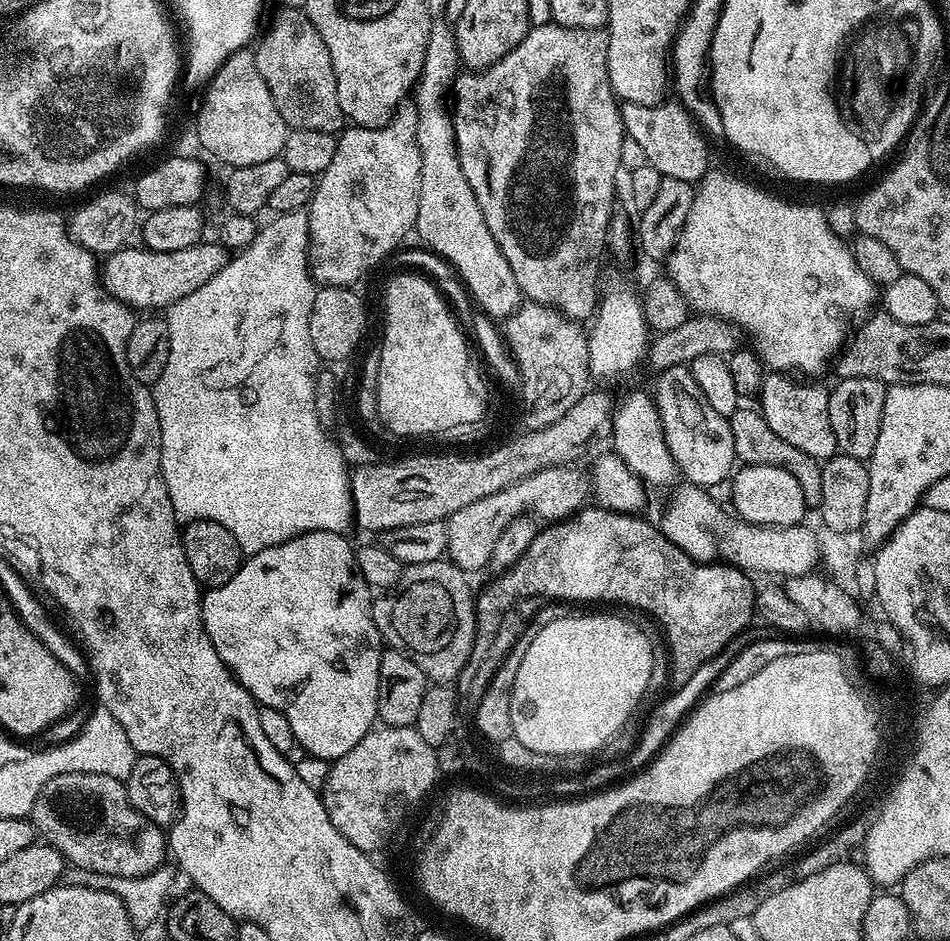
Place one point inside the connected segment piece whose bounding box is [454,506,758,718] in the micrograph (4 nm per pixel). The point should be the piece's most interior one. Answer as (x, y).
(597, 554)

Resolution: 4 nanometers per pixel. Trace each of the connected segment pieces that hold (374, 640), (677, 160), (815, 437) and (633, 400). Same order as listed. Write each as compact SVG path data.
M307 532L296 536L293 540L282 542L278 546L270 546L261 552L251 553L241 563L238 574L217 588L207 589L200 602L200 613L206 634L210 642L218 650L218 658L227 666L232 675L248 693L255 698L257 705L278 710L278 714L286 714L286 722L290 722L290 730L294 730L297 745L310 756L317 756L329 762L342 758L346 750L354 750L358 742L367 732L372 731L377 723L376 707L378 706L378 662L382 651L380 631L372 617L373 589L360 576L356 568L356 553L353 545L348 545L347 535L339 532Z
M665 102L654 106L620 104L620 118L627 136L634 138L642 150L645 161L661 174L678 178L695 185L710 171L708 165L708 144L705 133L696 123L691 112L679 102Z
M769 371L760 387L758 411L766 418L766 426L770 426L778 438L810 454L810 458L823 462L838 452L834 430L830 430L828 393L829 389L823 388L820 382L805 382L782 372Z
M632 392L624 401L615 405L612 414L611 447L617 456L626 462L626 466L644 481L649 489L664 488L667 484L675 485L678 480L678 469L670 450L666 446L666 438L662 430L660 415L656 409L655 399L644 392Z

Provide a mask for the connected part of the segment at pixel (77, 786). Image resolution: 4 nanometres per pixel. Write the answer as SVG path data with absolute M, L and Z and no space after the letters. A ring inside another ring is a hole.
M71 772L46 782L30 819L37 833L77 868L134 879L150 874L166 860L165 829L134 810L125 781L106 774ZM84 828L89 841L84 840Z

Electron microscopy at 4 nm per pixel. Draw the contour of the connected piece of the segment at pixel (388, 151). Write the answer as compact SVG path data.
M405 102L399 104L396 113L386 121L380 128L361 128L359 126L348 126L339 133L334 150L334 159L326 170L320 173L312 189L312 200L307 206L308 214L308 273L312 275L317 285L329 288L347 288L355 285L355 280L360 280L383 256L388 256L392 251L395 253L401 247L407 232L411 233L416 227L418 218L418 186L420 185L420 174L422 172L422 154L418 150L418 110L415 103Z

